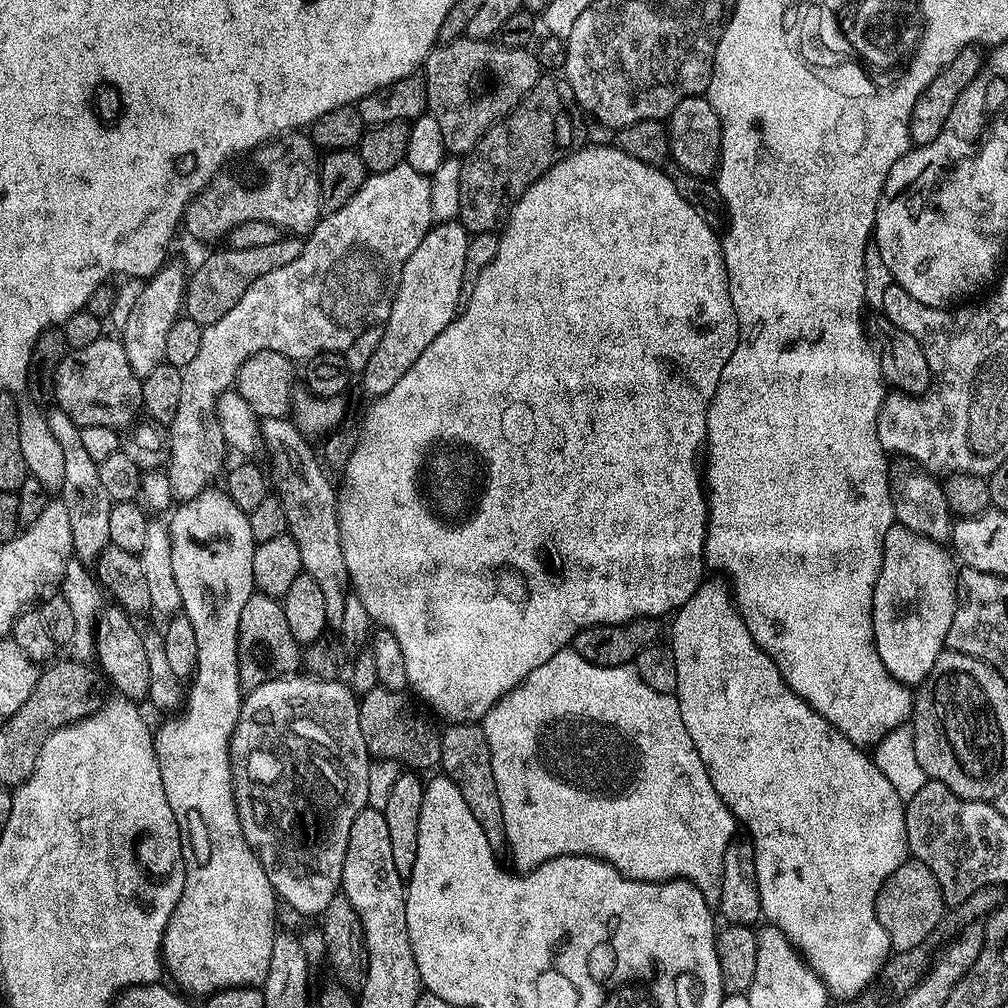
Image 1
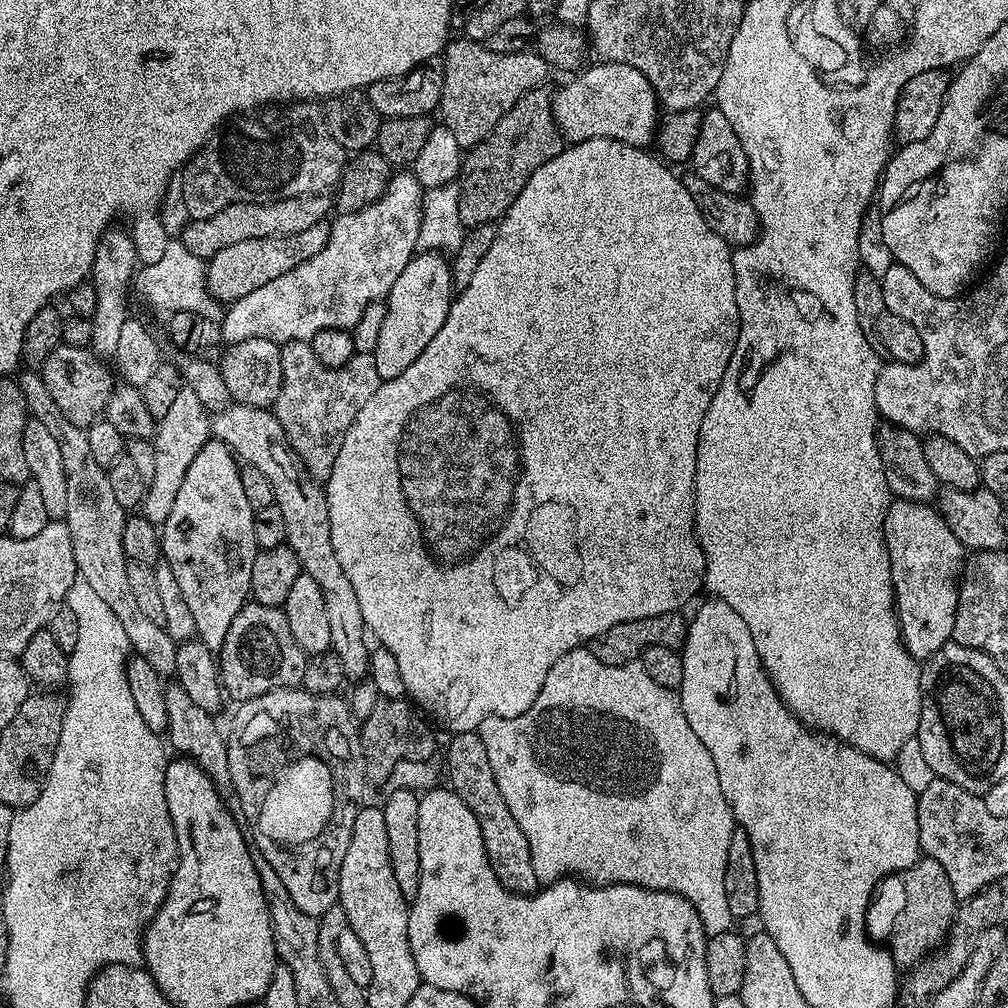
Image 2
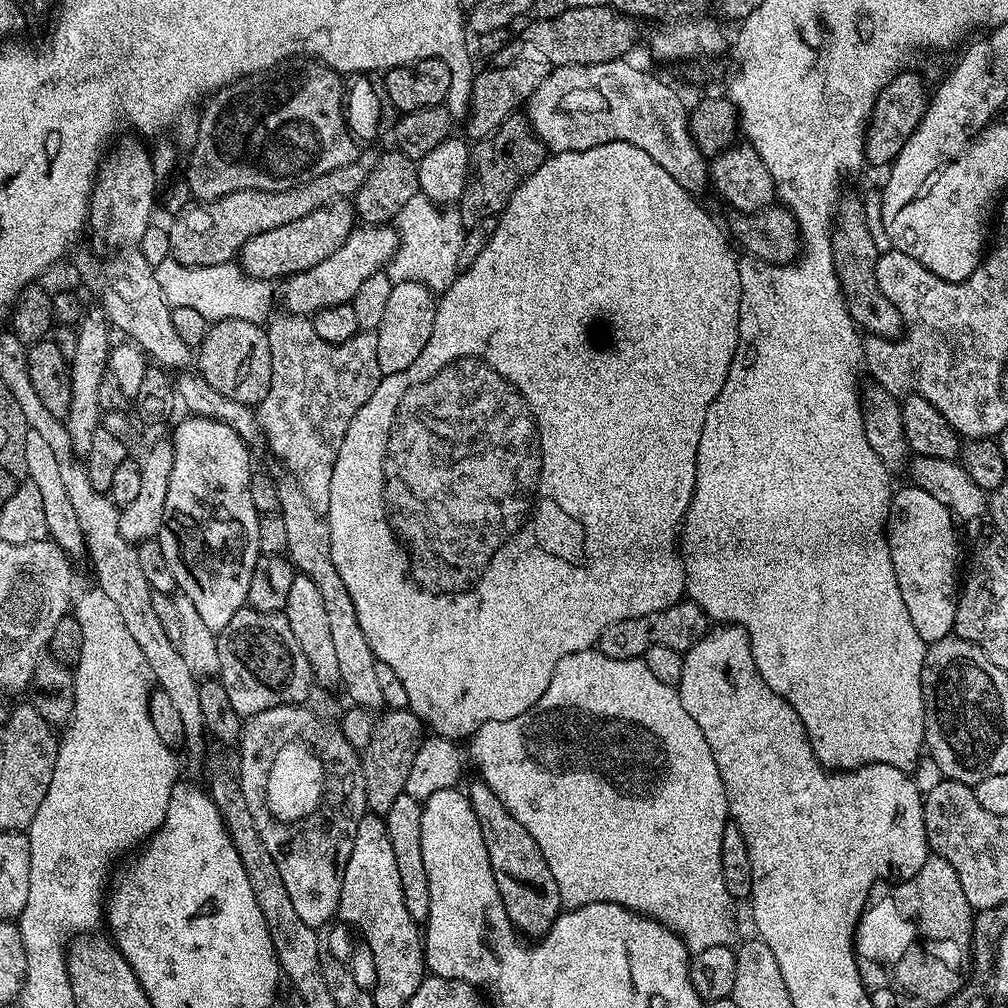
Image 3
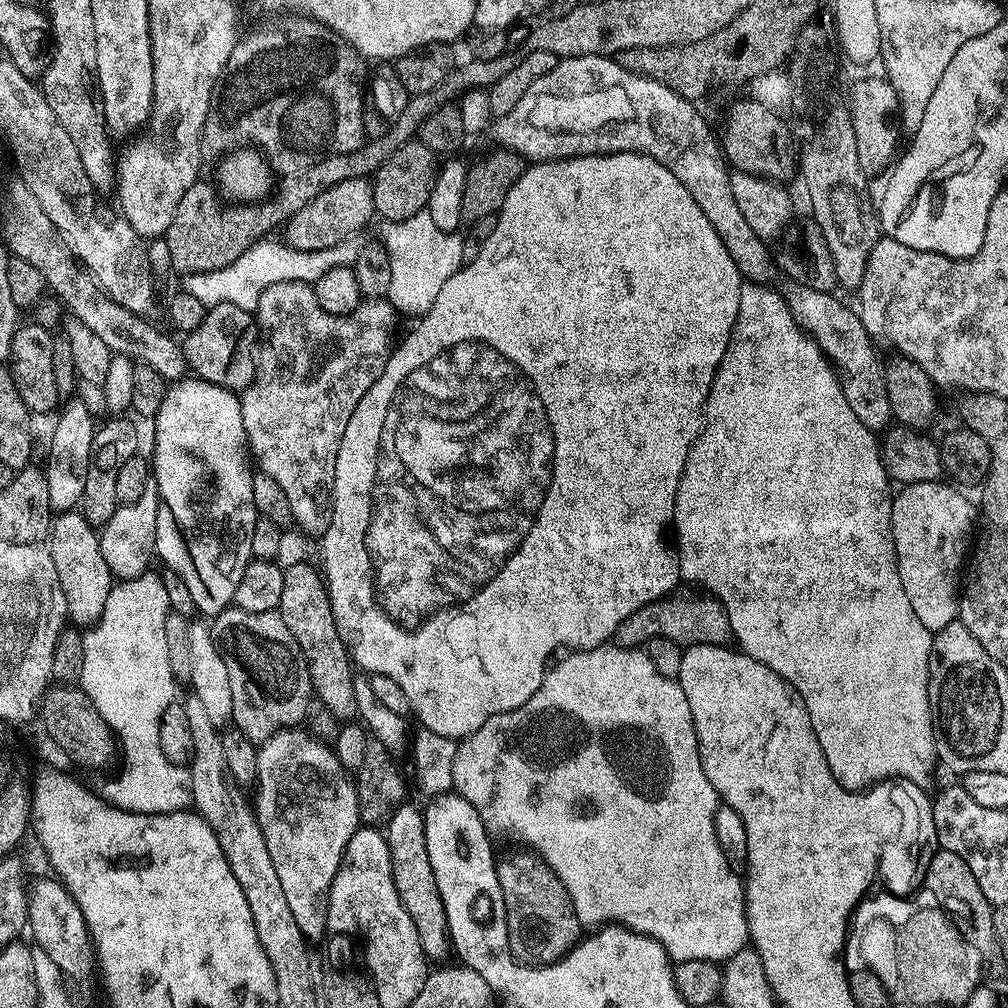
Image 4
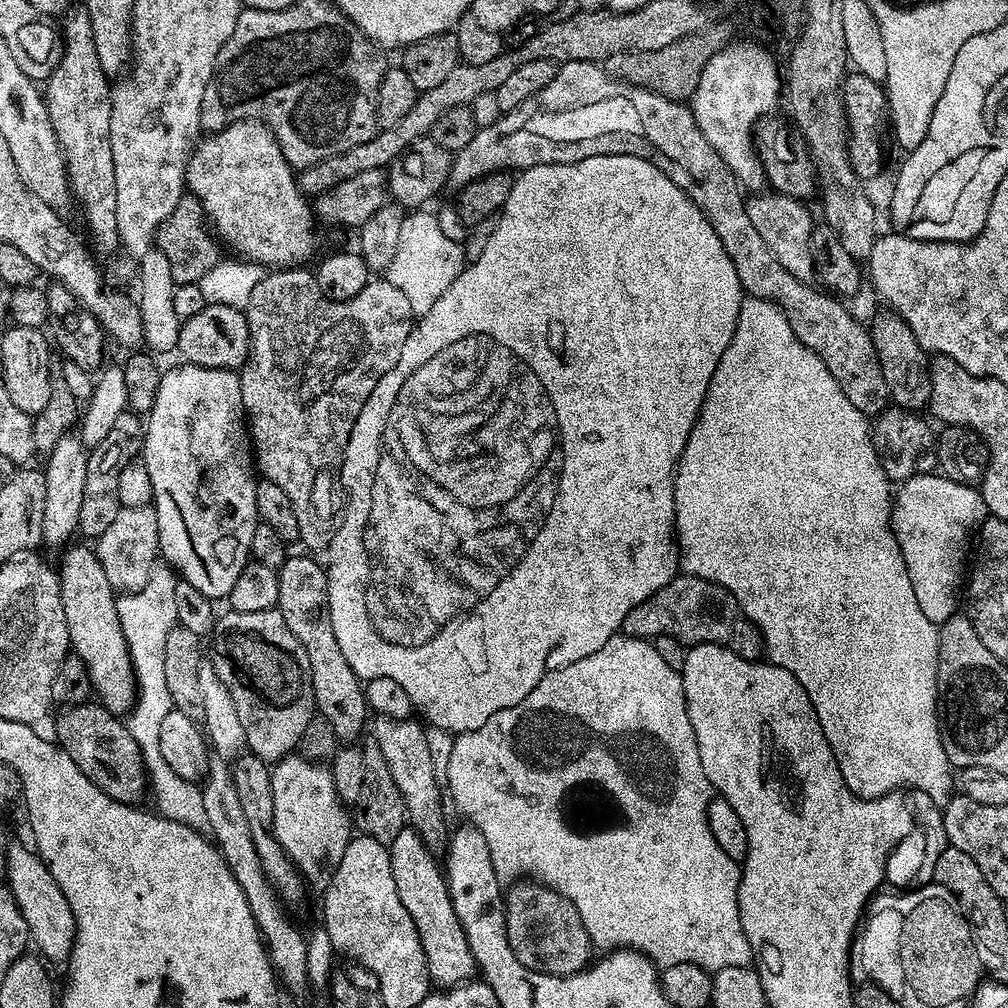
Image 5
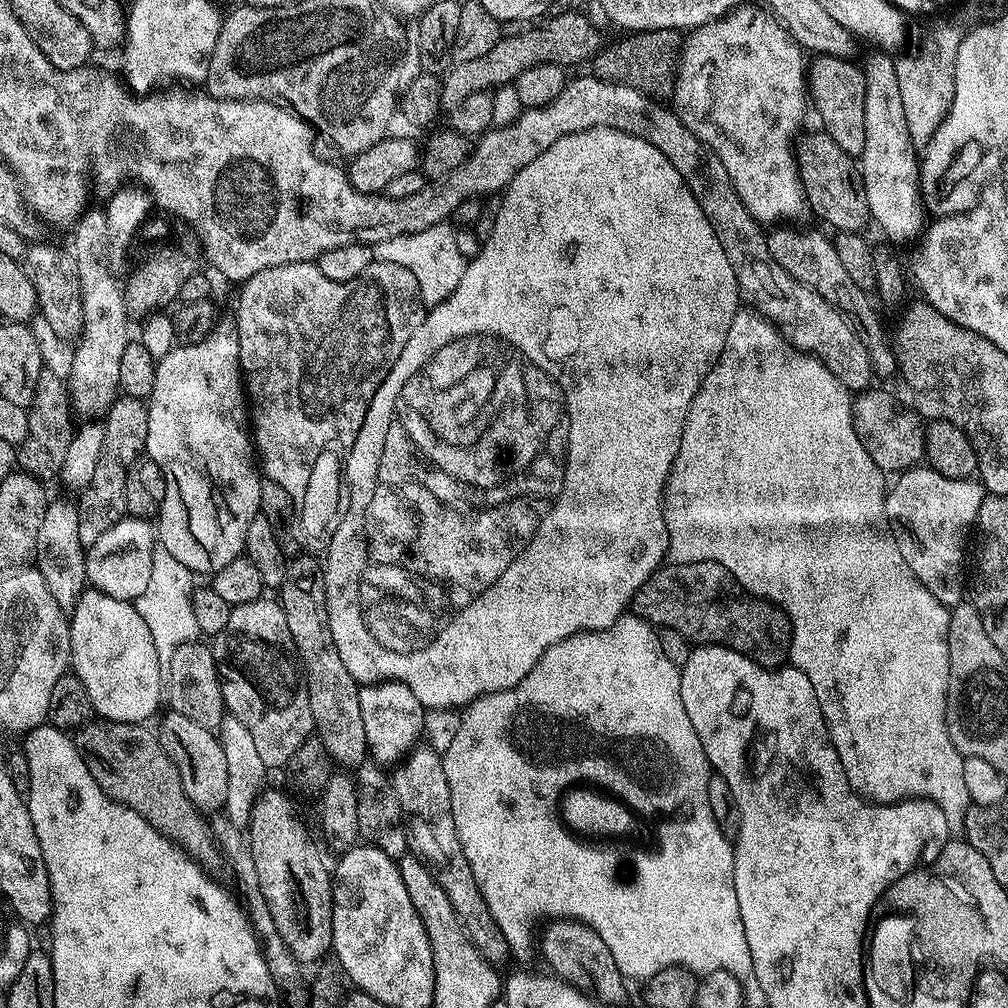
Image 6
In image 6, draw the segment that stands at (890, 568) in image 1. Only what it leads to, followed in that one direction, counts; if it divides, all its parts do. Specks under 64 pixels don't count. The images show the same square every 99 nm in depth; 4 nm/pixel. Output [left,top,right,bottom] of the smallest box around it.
[884,466,986,606]

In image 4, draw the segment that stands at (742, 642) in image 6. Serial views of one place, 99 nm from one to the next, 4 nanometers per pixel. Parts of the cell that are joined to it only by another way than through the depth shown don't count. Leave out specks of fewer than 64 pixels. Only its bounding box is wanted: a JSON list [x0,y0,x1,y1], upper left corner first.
[611,590,730,649]

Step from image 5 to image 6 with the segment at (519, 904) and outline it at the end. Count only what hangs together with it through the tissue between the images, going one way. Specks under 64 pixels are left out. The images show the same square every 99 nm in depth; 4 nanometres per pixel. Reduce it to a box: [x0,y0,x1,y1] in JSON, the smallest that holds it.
[538,918,625,1005]

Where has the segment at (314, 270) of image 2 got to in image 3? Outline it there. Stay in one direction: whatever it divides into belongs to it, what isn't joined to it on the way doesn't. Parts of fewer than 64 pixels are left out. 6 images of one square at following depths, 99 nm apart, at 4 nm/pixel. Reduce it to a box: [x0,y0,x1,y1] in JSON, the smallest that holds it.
[283,226,400,314]

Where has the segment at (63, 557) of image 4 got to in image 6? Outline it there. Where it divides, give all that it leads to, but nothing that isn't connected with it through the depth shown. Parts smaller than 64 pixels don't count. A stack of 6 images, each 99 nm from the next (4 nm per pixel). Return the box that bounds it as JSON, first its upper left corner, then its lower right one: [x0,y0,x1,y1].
[69,587,164,723]

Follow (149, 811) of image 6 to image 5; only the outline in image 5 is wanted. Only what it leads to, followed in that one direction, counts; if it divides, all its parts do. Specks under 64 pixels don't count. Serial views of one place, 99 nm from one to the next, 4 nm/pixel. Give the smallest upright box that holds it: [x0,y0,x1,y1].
[54,702,146,805]

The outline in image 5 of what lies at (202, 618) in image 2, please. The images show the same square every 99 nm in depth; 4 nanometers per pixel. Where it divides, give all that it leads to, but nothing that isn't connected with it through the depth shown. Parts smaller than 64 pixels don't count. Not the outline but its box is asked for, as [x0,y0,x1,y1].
[142,363,258,602]

